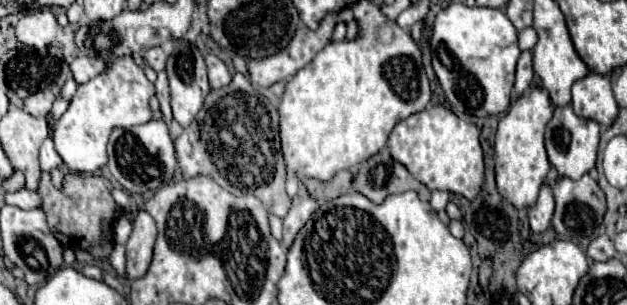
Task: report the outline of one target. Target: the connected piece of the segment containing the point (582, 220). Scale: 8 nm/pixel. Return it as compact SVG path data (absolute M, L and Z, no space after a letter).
M583 175L577 181L563 177L559 183L555 183L553 195L557 201L557 207L555 207L555 215L553 215L551 223L559 235L571 237L571 239L573 237L593 237L597 233L597 229L603 227L603 217L607 211L605 195L599 189L597 181L591 179L589 175Z

